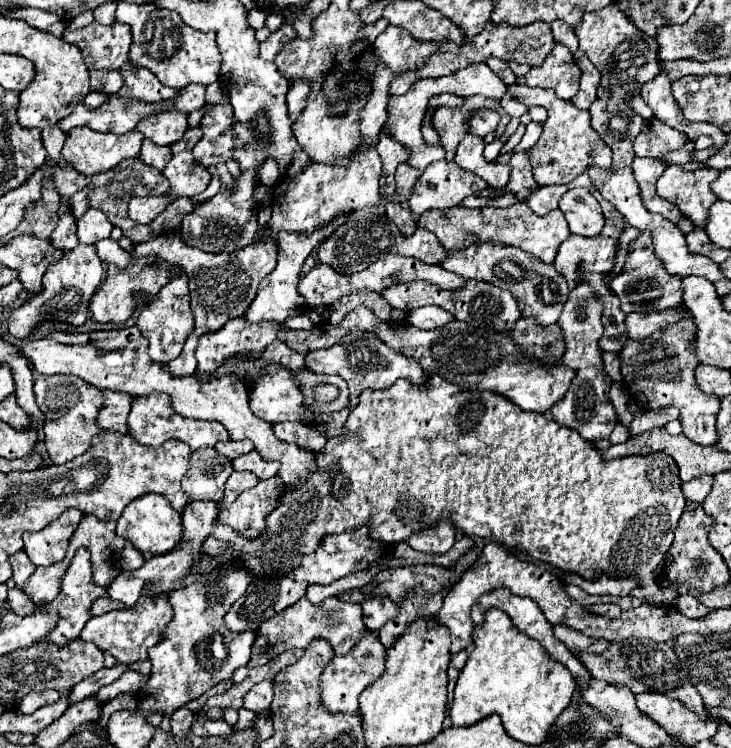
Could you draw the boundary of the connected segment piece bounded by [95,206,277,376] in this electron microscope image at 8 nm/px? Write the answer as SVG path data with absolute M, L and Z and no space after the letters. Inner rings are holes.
M265 206L265 208L259 210L259 234L257 234L257 242L245 246L237 254L207 254L207 252L203 252L199 248L187 246L183 242L181 234L177 234L177 232L151 238L145 244L137 244L137 248L133 252L127 252L127 254L123 254L123 250L119 248L119 243L111 238L101 240L95 244L97 255L102 262L113 262L117 266L125 266L125 262L129 262L129 258L133 258L133 256L157 254L157 256L165 258L167 262L179 266L189 276L191 310L193 310L193 316L195 316L195 328L189 334L181 356L167 364L167 370L171 370L171 374L177 374L177 376L193 374L195 368L197 368L195 348L197 348L199 338L203 334L207 334L207 332L221 330L233 318L245 316L249 304L253 302L253 298L257 294L259 282L267 274L271 274L273 268L275 268L275 264L277 264L277 242L275 242L275 236L269 232L269 220L271 220L271 206ZM267 234L273 238L271 242L263 242L263 238Z

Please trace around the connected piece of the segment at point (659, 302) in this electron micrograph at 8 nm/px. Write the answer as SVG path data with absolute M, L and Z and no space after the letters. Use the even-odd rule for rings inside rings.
M645 232L645 238L637 238L631 246L629 258L625 262L625 272L621 272L621 276L615 276L609 282L609 288L619 296L621 300L621 310L625 314L629 312L653 312L657 310L667 310L667 308L675 308L681 304L683 300L683 288L681 288L681 276L671 276L667 274L667 270L663 268L661 260L655 256L653 250L653 240L651 234ZM631 284L647 284L645 288L637 290L637 286L631 288Z

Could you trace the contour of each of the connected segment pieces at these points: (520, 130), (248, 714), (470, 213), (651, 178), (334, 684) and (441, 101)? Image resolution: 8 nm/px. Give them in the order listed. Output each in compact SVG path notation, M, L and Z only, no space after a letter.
M520 124L515 131L515 133L510 137L510 139L507 141L505 146L501 150L501 154L507 153L511 150L513 150L521 141L524 133L525 133L526 126L523 124Z
M241 708L238 710L239 722L235 726L235 730L247 730L247 728L253 728L253 720L255 720L255 714L251 710Z
M513 204L505 210L501 208L463 208L455 206L449 210L427 210L419 218L419 226L431 230L445 250L459 250L477 242L501 242L507 246L523 248L525 252L541 258L543 262L553 262L559 244L569 236L569 226L561 210L553 210L547 216L537 216L529 206Z
M635 156L631 168L633 168L637 184L641 188L641 200L645 204L645 208L649 212L659 212L661 216L665 216L673 224L679 224L679 220L683 216L679 212L679 208L675 204L663 200L661 196L657 196L657 192L655 192L655 182L663 174L665 166L659 160L655 160L655 158L637 158Z
M371 630L353 646L353 650L345 656L337 656L329 662L321 676L321 700L329 712L345 712L353 714L359 712L359 694L377 680L385 670L385 646L381 644L379 636Z
M437 94L433 98L429 98L429 108L435 110L437 106L461 106L463 98L453 96L453 94Z

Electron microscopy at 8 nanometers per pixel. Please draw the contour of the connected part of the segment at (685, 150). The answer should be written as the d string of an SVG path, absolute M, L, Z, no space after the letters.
M689 140L683 148L665 154L665 158L661 158L661 162L663 162L665 166L671 166L671 164L679 164L679 166L683 166L686 163L691 162L690 155L694 150L695 142Z

